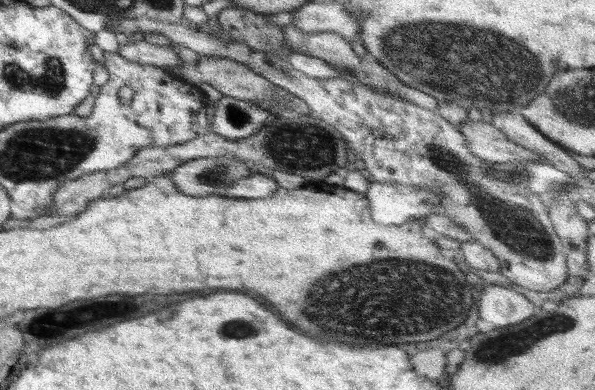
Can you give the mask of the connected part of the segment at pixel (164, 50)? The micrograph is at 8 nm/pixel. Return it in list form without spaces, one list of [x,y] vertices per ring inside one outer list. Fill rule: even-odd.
[[[141,40],[118,48],[118,55],[134,63],[150,64],[164,69],[176,69],[184,65],[179,56],[172,52],[171,43],[152,44]]]

